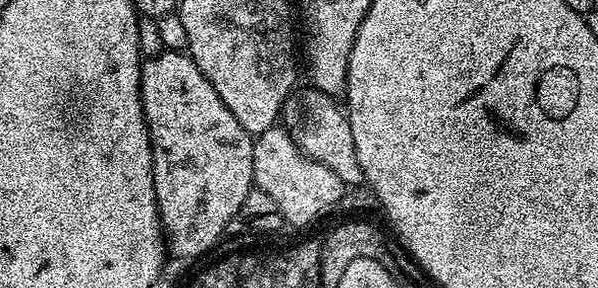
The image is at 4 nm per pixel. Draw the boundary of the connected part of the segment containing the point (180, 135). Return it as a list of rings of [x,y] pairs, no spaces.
[[[164,49],[157,57],[142,60],[139,96],[151,138],[153,181],[166,250],[179,259],[199,259],[218,245],[219,238],[227,235],[233,213],[241,209],[253,189],[253,136],[237,125],[237,117],[225,109],[225,101],[217,97],[217,89],[205,81],[205,73],[182,51]]]

